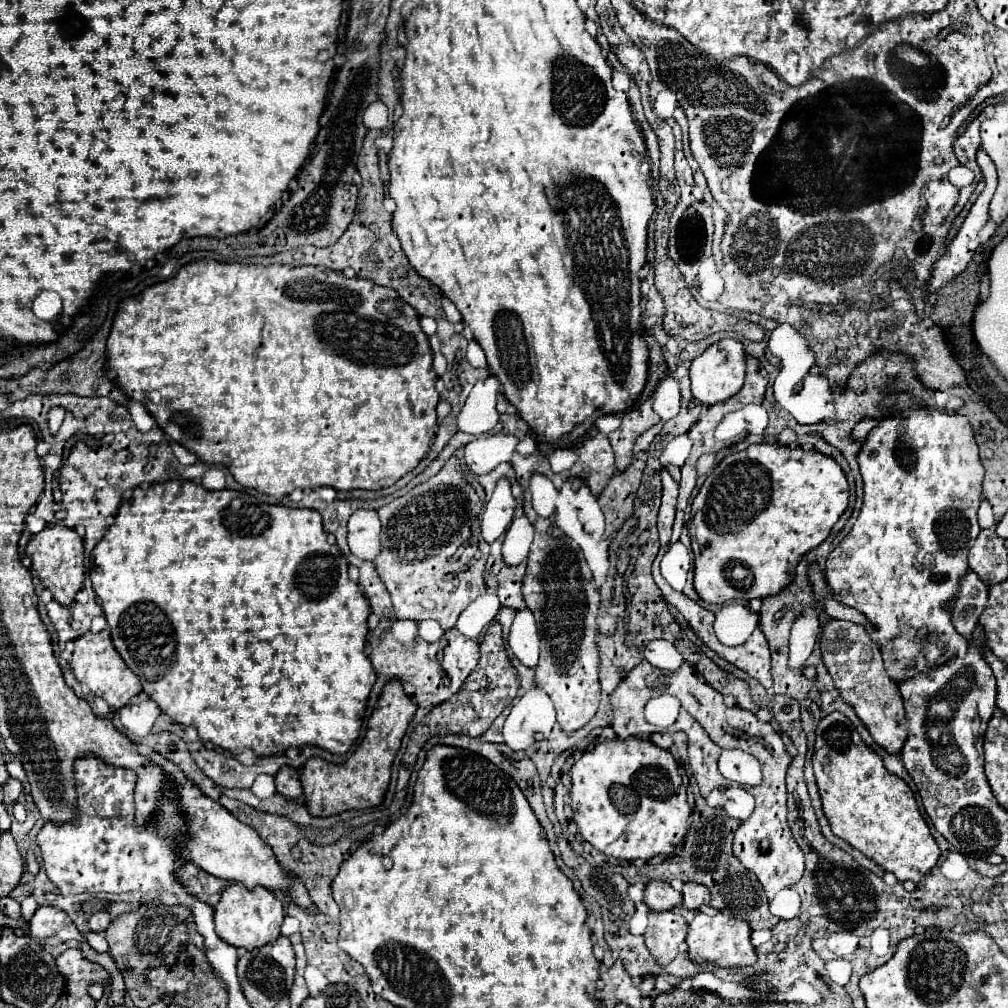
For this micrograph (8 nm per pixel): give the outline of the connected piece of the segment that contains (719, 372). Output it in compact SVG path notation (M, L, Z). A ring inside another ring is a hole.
M720 340L714 342L710 348L706 348L700 356L692 360L690 366L690 382L692 382L692 394L698 402L704 406L714 406L722 400L728 400L734 396L742 384L744 384L744 370L746 370L746 354L744 346L738 340Z

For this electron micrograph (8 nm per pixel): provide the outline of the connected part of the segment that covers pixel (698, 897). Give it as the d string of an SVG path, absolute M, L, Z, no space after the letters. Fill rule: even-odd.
M686 882L682 888L684 894L684 902L682 906L688 910L698 910L700 904L708 904L710 902L710 890L704 884L694 884L694 882Z

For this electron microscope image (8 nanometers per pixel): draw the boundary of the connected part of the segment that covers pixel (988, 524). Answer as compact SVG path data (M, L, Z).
M982 500L980 510L978 510L978 518L980 518L980 528L992 528L992 506L988 504L988 500Z

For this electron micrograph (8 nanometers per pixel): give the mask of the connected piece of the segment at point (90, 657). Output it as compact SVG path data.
M104 628L98 634L86 632L84 636L80 636L74 642L74 652L72 652L70 666L72 666L74 676L82 684L86 684L92 690L92 694L96 694L102 700L106 700L114 710L120 710L122 706L126 706L130 702L132 696L136 696L138 692L142 692L142 684L140 684L138 676L134 672L130 672L130 668L124 664L124 660L120 658L120 654L116 652L116 648L112 646L108 628Z

